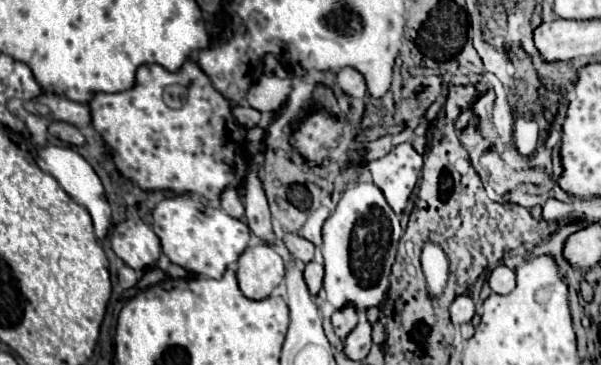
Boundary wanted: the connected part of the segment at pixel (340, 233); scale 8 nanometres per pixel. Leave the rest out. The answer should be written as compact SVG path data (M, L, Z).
M359 183L343 193L335 213L325 221L321 247L325 257L323 289L335 309L357 307L357 313L365 313L369 307L381 305L389 291L389 275L401 233L399 217L373 183Z

